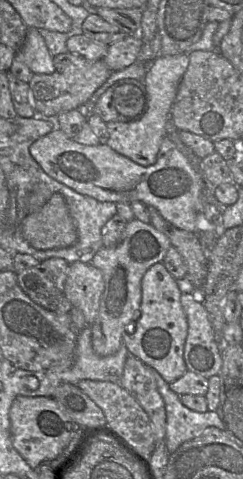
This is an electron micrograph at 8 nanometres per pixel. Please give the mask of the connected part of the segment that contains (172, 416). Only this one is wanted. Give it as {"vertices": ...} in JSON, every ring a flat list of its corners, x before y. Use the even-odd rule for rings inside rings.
{"vertices":[[153,371,158,392,166,410,166,444,169,454,181,444,198,437,207,427,216,427,224,431,224,426,215,411,195,412,184,406,180,397,173,392,163,377]]}

